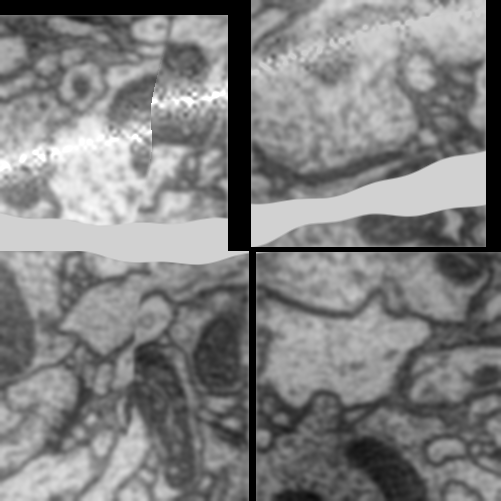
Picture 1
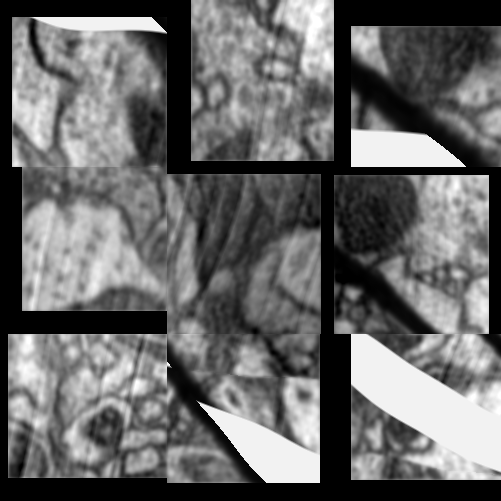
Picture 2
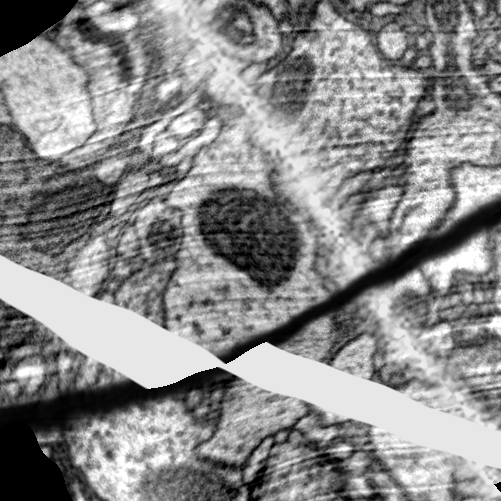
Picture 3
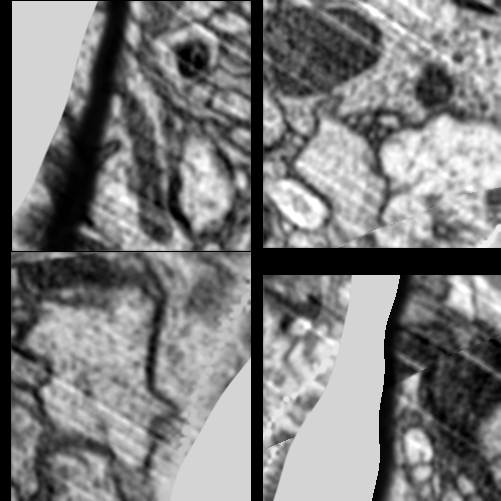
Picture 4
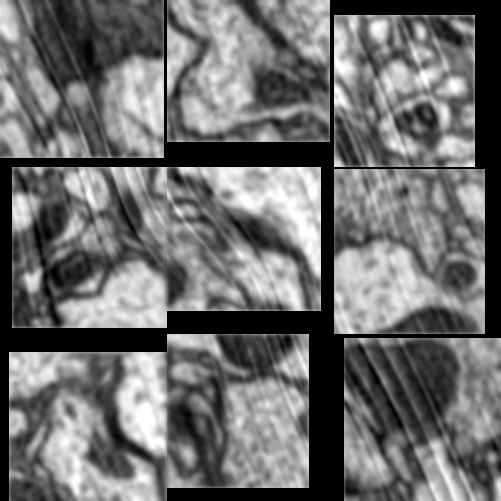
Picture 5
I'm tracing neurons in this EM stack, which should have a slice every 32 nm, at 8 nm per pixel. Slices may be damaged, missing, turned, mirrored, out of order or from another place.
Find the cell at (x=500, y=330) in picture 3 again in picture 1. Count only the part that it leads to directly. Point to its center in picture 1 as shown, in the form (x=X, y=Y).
(x=263, y=436)

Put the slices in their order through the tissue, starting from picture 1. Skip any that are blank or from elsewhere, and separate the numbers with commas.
1, 4, 2, 5, 3

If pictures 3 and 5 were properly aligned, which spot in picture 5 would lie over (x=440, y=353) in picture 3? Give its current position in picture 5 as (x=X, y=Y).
(x=18, y=272)

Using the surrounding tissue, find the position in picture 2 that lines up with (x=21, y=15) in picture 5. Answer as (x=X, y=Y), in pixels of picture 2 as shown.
(x=186, y=192)

